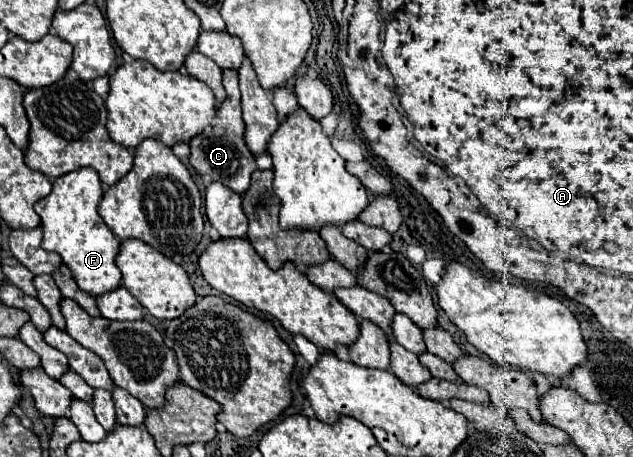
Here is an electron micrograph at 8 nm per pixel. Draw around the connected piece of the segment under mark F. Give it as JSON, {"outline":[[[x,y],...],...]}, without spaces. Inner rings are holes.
{"outline":[[[82,168],[68,172],[54,180],[50,196],[36,202],[36,212],[42,218],[44,242],[48,252],[60,254],[64,264],[72,270],[76,284],[90,292],[92,296],[106,294],[120,288],[122,274],[116,266],[116,256],[120,250],[120,240],[110,232],[98,214],[98,204],[102,200],[102,184],[92,168]]]}

